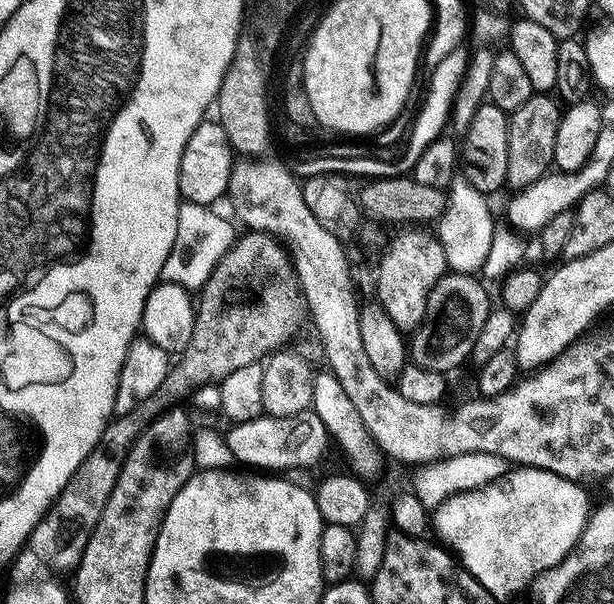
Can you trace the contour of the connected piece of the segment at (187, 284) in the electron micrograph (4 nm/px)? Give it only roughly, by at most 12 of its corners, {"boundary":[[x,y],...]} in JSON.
{"boundary":[[183,201],[161,278],[198,291],[237,232]]}

